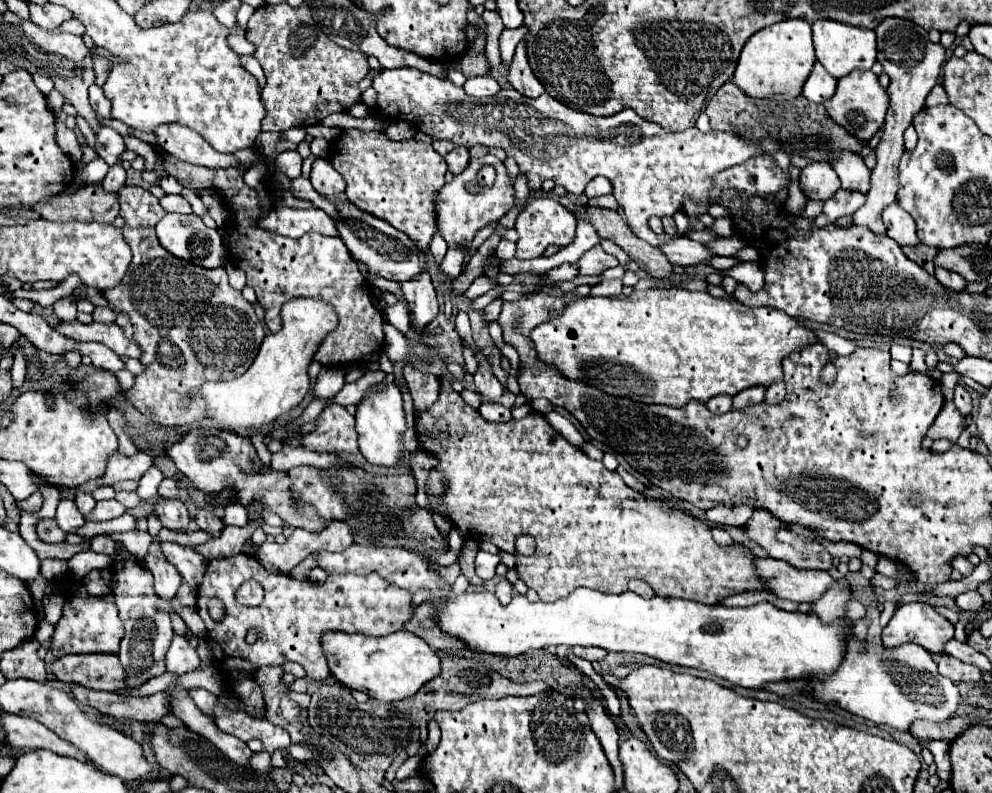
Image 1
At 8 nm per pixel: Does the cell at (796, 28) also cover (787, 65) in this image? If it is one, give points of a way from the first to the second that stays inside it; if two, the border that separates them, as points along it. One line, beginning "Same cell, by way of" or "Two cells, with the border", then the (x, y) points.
Same cell, by way of (781, 36)

